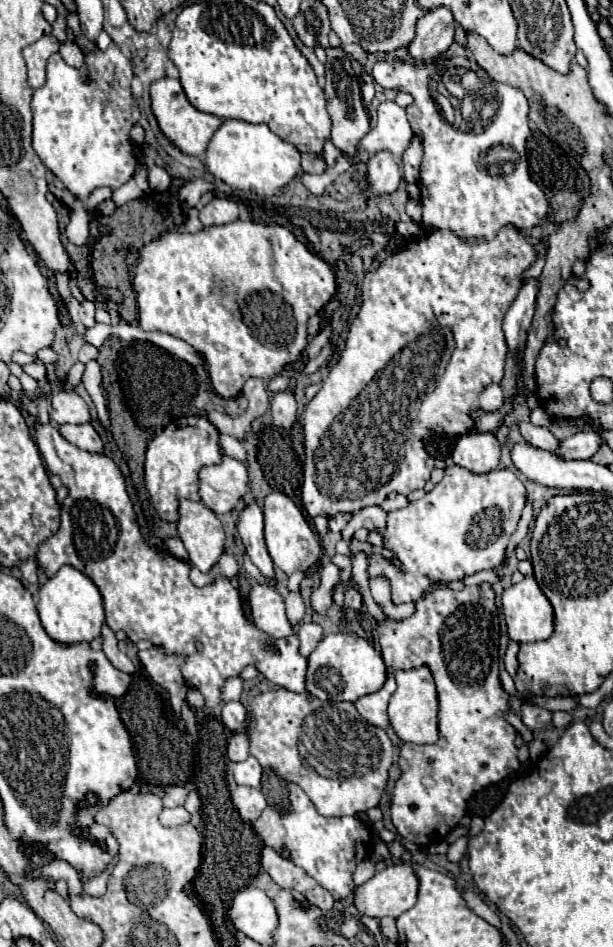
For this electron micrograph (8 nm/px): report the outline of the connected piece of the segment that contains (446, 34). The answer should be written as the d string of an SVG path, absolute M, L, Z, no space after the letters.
M448 8L426 12L416 24L416 38L408 46L410 56L418 62L434 60L454 42L454 18Z

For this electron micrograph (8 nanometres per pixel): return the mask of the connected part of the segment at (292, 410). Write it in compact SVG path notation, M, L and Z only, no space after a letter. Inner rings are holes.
M286 390L286 392L272 394L270 410L272 410L272 418L274 418L276 426L290 428L294 424L294 420L296 420L296 398L294 398L294 392Z

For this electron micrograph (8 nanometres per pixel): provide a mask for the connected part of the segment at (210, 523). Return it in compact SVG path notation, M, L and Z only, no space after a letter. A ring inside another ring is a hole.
M180 498L178 534L186 546L190 562L208 572L224 552L224 530L218 516L202 502Z

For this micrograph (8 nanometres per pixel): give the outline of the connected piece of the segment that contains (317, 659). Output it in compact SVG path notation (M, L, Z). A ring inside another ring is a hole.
M344 632L324 636L316 646L316 650L308 656L306 690L308 694L320 700L356 702L358 698L380 690L384 680L386 680L386 666L382 662L382 654L364 638L352 632L346 632L346 636Z

